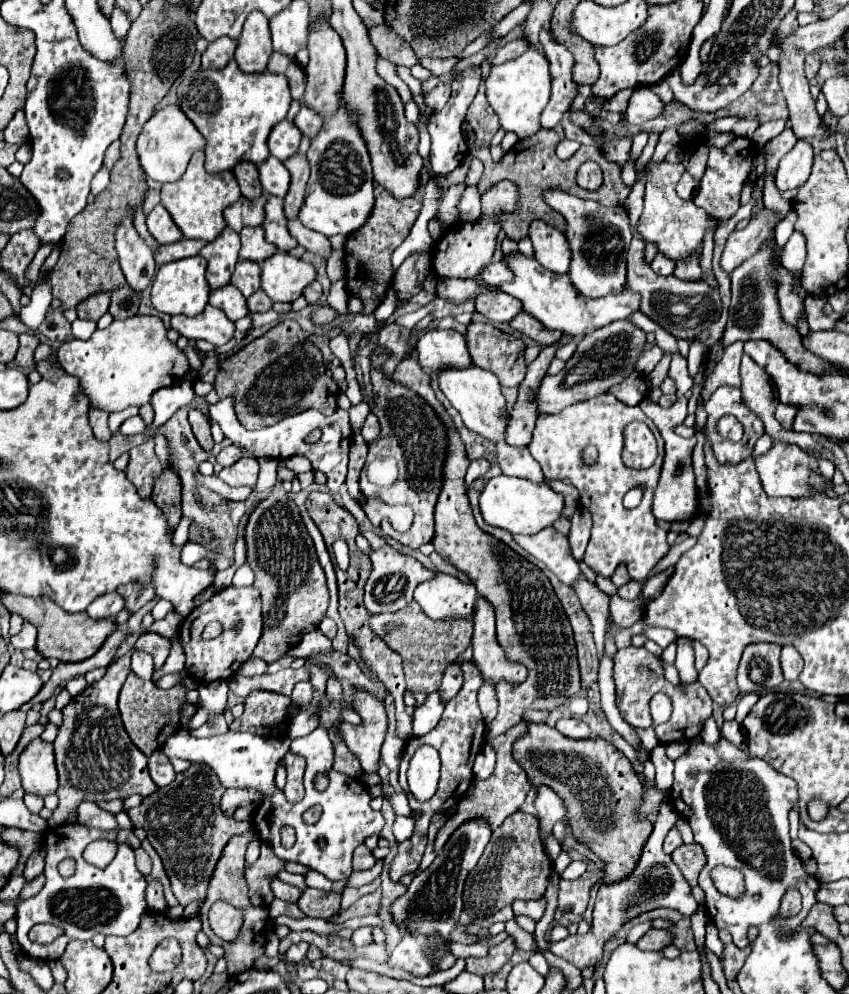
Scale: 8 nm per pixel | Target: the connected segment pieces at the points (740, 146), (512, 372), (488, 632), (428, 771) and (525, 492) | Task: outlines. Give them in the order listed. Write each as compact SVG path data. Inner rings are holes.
M738 138L736 142L728 144L724 150L710 146L710 144L704 144L704 146L708 148L708 164L706 164L706 172L700 180L700 188L694 196L694 202L700 208L704 208L710 216L714 216L718 220L730 220L736 214L736 210L740 208L740 194L750 176L750 170L752 170L752 164L756 158L756 148L754 148L754 144L746 142L744 138ZM718 150L722 152L724 158L718 158Z
M472 322L466 334L466 342L468 342L468 350L472 356L472 362L484 370L490 370L496 374L496 378L500 380L502 386L508 388L516 388L522 380L524 380L524 372L526 372L526 364L524 364L524 342L512 334L506 334L502 330L498 330L492 324L482 324L482 322Z
M482 596L476 598L474 606L474 636L472 636L472 648L474 648L474 664L482 670L484 678L490 682L508 680L508 682L520 682L526 678L526 668L522 664L510 664L504 656L504 650L500 648L494 632L494 608L488 600Z
M420 746L408 764L410 792L418 800L428 800L438 789L440 779L440 756L436 748Z
M500 474L486 482L480 494L480 510L482 510L484 520L492 526L506 528L512 534L536 534L552 526L552 522L562 516L564 496L560 492L554 492L548 486L548 482L536 484L526 478L514 478L514 476Z

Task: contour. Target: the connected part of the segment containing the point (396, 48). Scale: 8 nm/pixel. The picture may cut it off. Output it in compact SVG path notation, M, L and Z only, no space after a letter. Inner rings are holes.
M380 24L380 26L372 26L370 30L370 40L372 44L376 46L378 54L386 60L390 60L392 64L396 66L406 66L406 68L412 68L418 58L416 54L412 52L410 44L404 42L396 32L392 32L388 26Z

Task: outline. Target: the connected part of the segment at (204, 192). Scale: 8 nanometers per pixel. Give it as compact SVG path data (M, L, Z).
M196 152L188 164L188 170L184 176L176 182L168 182L162 186L162 206L170 212L178 228L186 238L200 238L206 242L216 240L216 236L226 228L222 212L224 208L232 206L240 200L240 188L236 184L236 178L230 170L220 174L208 174L204 170L204 152Z

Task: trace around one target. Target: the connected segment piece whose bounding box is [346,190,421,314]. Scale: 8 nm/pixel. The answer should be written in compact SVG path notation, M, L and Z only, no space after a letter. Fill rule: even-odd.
M382 192L376 198L374 210L366 224L356 230L352 236L348 236L346 242L346 278L348 278L348 290L350 294L356 294L364 300L364 312L370 314L378 308L382 302L386 288L392 280L392 268L390 268L390 254L396 246L404 242L404 238L410 234L410 228L416 221L421 210L421 203L415 198L398 200L390 192Z

